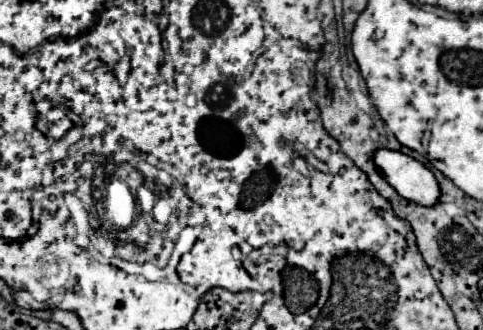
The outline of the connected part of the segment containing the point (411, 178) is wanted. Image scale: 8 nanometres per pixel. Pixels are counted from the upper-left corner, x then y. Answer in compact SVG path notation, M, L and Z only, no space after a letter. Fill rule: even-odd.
M381 148L375 152L375 164L383 172L385 180L405 200L421 206L435 206L439 202L439 182L433 172L415 158Z

